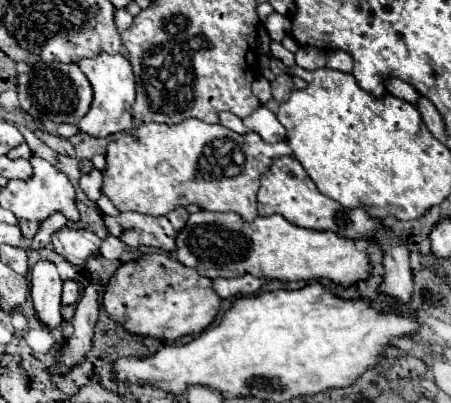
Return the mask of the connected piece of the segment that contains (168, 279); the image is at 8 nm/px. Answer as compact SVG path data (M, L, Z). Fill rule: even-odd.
M143 254L123 264L109 280L103 306L109 316L125 330L139 336L175 340L185 334L203 332L217 316L221 298L213 288L213 280L199 276L195 268L187 268L171 254Z

